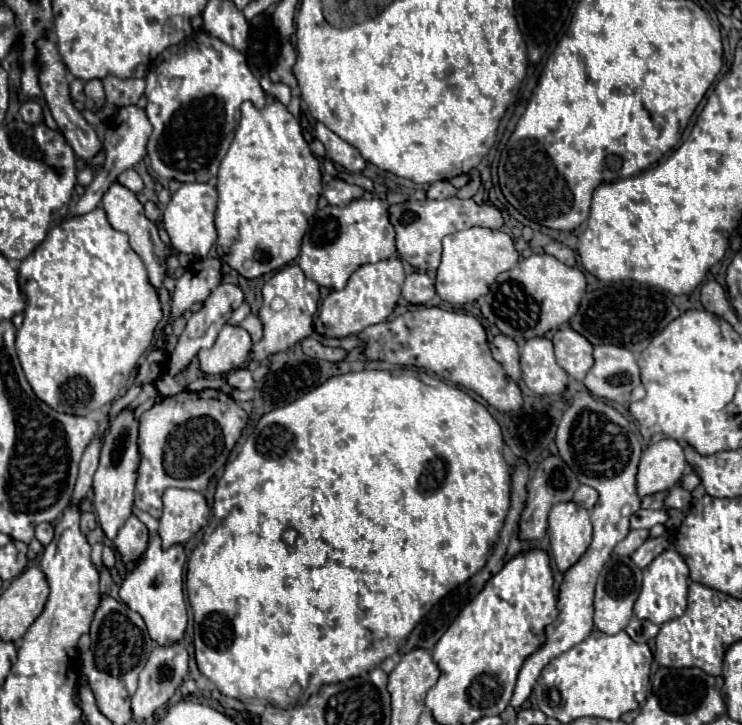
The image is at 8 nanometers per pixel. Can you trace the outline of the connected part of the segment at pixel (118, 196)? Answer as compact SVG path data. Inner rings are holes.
M114 182L114 184L106 190L106 194L104 194L104 198L102 198L102 208L104 208L106 214L108 214L108 222L110 222L116 230L126 232L126 234L130 236L130 246L132 246L132 250L142 258L142 262L144 262L144 266L146 266L146 270L148 270L150 284L152 284L156 290L160 290L164 278L168 276L168 258L172 256L172 250L160 240L156 224L150 222L150 220L144 216L144 206L138 202L136 194L130 192L128 188L120 186L118 182Z

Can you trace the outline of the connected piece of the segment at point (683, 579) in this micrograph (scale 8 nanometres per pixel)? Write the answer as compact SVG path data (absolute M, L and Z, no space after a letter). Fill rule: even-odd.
M670 544L660 556L656 556L646 568L644 568L644 582L642 590L638 596L638 602L634 604L634 614L638 610L638 618L646 618L654 624L664 624L672 618L678 618L686 610L686 594L688 594L688 584L690 584L690 574L686 560L682 560L682 554Z

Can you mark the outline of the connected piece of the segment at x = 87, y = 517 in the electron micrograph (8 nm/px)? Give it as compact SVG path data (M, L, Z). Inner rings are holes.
M82 512L82 516L80 516L80 530L82 530L82 534L92 532L94 528L96 528L94 512Z

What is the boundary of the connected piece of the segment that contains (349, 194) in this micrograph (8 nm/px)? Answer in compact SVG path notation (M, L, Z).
M334 178L326 184L326 198L332 206L346 206L348 202L356 200L356 198L362 198L364 196L364 190L360 186L354 186L354 184L348 184L340 178Z

